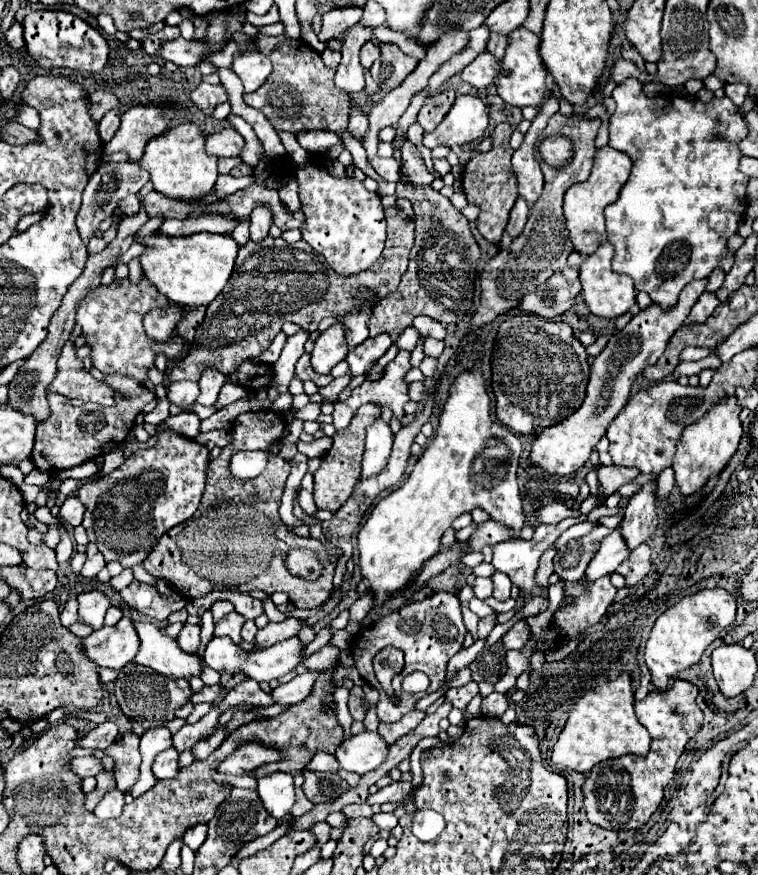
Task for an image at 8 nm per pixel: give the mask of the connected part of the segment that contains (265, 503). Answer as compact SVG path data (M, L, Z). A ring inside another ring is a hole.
M270 409L242 413L236 417L232 425L234 441L210 461L206 489L198 511L184 521L184 525L176 525L164 537L160 537L152 553L146 557L144 567L150 575L166 579L186 599L204 597L214 591L236 591L250 595L250 591L260 589L268 595L284 591L290 595L290 601L296 607L310 609L322 605L330 597L334 567L326 559L324 547L316 539L304 539L290 533L278 515L290 463L280 455L270 455L268 467L250 481L238 481L228 471L230 457L234 453L248 449L268 451L268 445L282 437L284 423L284 417ZM288 549L316 549L316 555L324 557L324 573L316 581L300 581L300 577L292 577L284 565Z

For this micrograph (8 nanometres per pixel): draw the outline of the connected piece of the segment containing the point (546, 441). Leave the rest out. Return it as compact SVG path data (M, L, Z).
M708 279L688 283L684 287L684 293L680 293L678 303L672 309L664 311L664 309L660 309L660 305L652 303L648 309L642 309L640 313L636 313L622 331L616 331L610 337L608 345L604 347L604 351L596 357L596 361L592 365L584 403L570 417L544 429L536 437L532 451L530 451L530 459L534 463L538 463L546 473L570 475L570 473L578 471L588 461L592 449L596 447L600 437L606 433L612 419L626 405L628 395L630 395L630 387L632 387L636 375L640 375L640 371L644 367L654 365L662 357L670 337L674 335L674 331L678 327L682 327L692 305L706 291L706 285L708 285Z

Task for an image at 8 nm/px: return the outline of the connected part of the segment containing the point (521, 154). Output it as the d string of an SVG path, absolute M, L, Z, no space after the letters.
M542 111L532 121L532 127L524 135L522 145L512 155L512 169L518 177L518 191L528 201L528 205L534 205L538 201L538 197L542 193L542 185L544 185L544 175L540 171L540 163L536 161L534 153L538 147L538 139L540 139L542 131L546 129L548 119L550 119L550 113Z

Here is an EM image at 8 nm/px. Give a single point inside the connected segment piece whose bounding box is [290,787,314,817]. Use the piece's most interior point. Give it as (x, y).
(302, 805)

